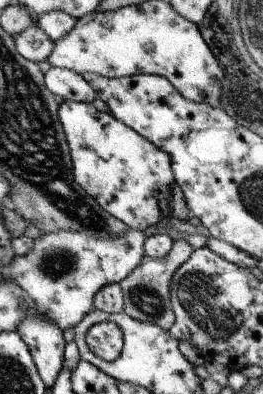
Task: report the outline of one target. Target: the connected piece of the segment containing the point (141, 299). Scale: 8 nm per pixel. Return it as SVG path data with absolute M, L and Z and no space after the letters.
M179 238L173 241L172 247L164 257L150 259L144 255L140 263L123 280L118 282L123 299L122 312L133 320L156 324L159 328L167 331L174 321L169 298L170 278L175 269L189 258L192 250L193 247L189 243L183 238Z

